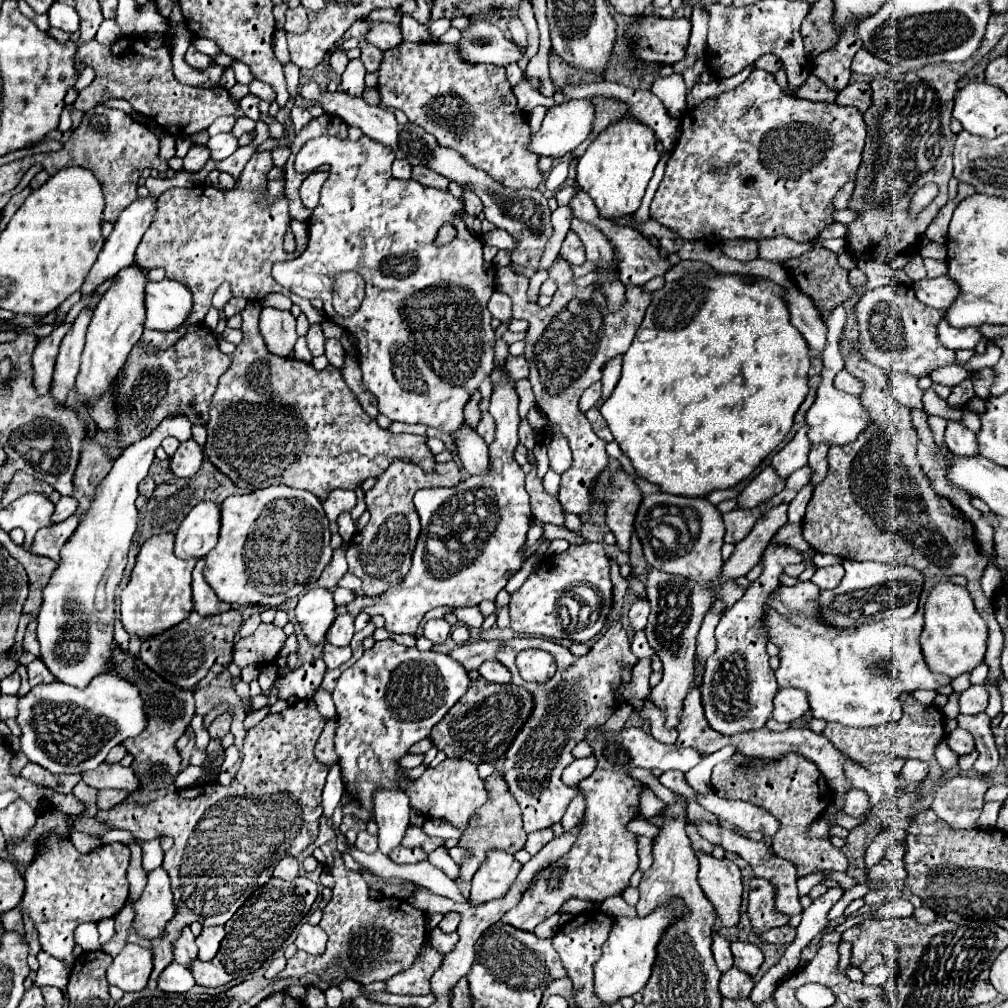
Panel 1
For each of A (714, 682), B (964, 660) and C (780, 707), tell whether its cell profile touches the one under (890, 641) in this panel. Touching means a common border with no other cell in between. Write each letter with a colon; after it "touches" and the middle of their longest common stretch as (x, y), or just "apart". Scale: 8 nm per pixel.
A: touches (762, 612)
B: touches (923, 654)
C: touches (802, 690)

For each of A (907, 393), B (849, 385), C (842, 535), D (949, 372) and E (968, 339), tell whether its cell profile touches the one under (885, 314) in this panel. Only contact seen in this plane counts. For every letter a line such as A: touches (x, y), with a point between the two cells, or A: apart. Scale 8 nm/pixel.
A: touches (904, 371)
B: apart
C: touches (867, 360)
D: touches (940, 367)
E: touches (938, 339)

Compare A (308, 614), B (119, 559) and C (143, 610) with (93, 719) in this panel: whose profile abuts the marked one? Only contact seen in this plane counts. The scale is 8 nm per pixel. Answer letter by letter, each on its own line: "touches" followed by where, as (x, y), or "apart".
A: apart
B: touches (80, 687)
C: apart

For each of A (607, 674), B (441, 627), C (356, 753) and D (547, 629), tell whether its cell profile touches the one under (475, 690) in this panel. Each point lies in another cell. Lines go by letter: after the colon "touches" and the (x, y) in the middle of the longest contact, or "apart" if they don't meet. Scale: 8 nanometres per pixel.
A: touches (527, 718)
B: apart
C: touches (449, 708)
D: apart

